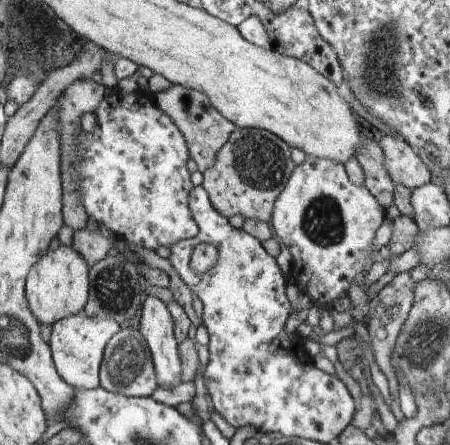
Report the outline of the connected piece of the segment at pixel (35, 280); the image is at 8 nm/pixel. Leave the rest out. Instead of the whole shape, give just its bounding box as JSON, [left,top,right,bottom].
[27,245,89,326]

